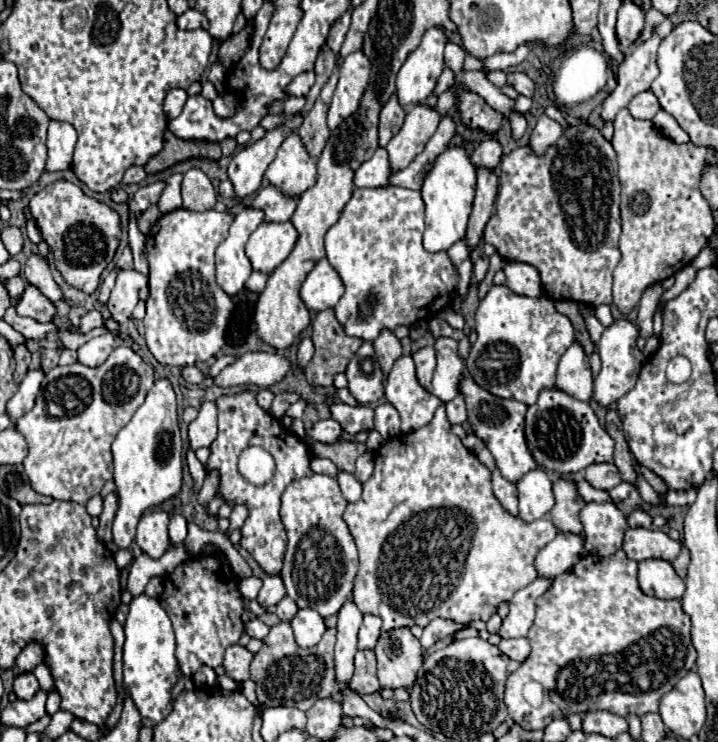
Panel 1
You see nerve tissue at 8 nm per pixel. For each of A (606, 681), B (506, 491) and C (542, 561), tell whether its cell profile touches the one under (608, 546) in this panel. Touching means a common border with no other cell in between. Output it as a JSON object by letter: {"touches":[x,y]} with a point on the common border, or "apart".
{"A":{"touches":[603,556]},"B":"apart","C":{"touches":[585,542]}}

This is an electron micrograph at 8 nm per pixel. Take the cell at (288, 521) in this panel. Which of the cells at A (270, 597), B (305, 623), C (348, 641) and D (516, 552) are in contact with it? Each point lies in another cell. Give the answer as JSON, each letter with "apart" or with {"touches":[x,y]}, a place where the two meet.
{"A":{"touches":[283,582]},"B":{"touches":[314,609]},"C":{"touches":[342,605]},"D":{"touches":[355,546]}}

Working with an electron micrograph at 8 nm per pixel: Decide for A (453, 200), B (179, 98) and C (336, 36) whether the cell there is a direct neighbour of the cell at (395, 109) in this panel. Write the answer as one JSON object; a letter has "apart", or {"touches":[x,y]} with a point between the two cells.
{"A":"apart","B":"apart","C":"apart"}

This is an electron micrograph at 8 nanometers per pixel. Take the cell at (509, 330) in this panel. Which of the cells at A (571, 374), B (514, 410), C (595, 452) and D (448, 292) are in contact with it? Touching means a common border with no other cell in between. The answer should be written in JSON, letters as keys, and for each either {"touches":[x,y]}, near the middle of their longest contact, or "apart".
{"A":{"touches":[558,361]},"B":{"touches":[494,394]},"C":{"touches":[539,393]},"D":"apart"}

